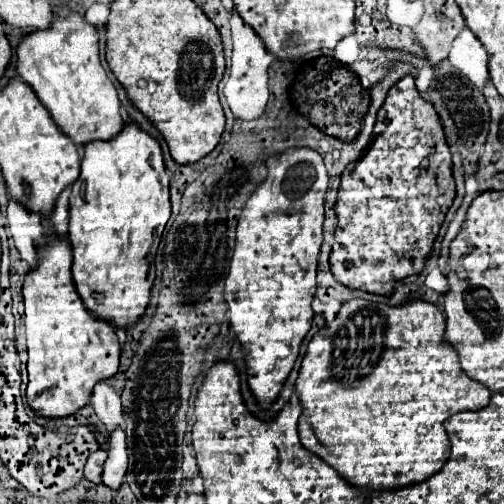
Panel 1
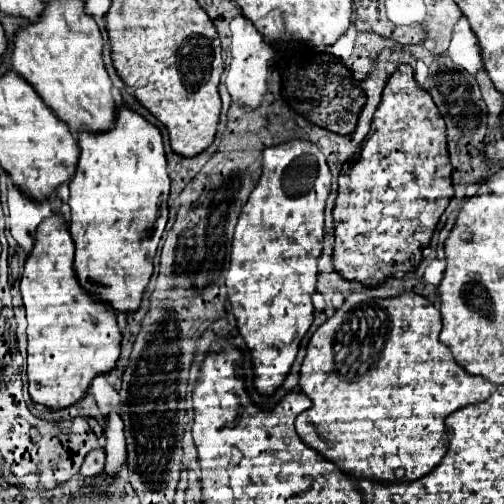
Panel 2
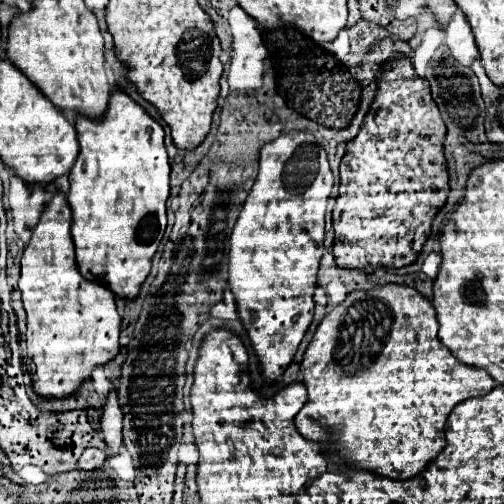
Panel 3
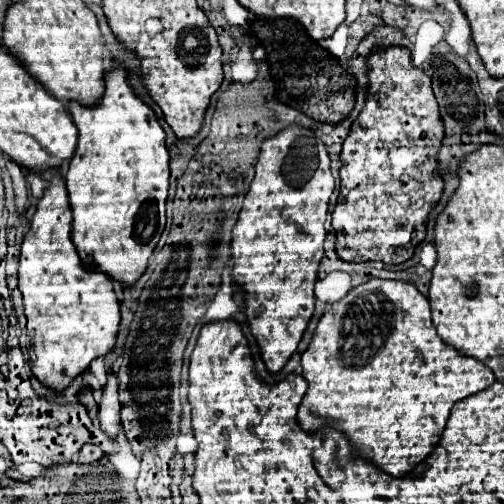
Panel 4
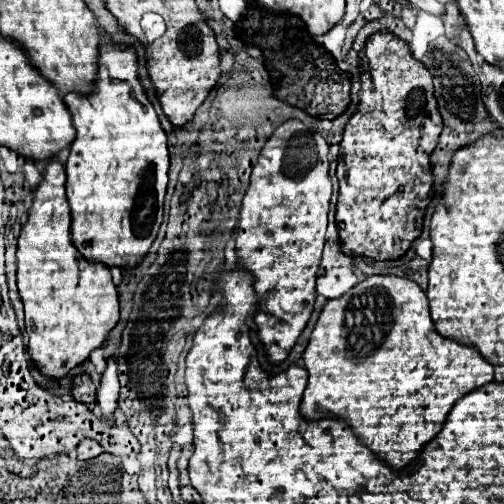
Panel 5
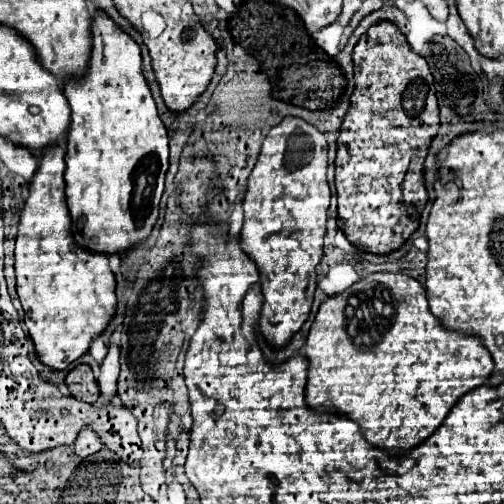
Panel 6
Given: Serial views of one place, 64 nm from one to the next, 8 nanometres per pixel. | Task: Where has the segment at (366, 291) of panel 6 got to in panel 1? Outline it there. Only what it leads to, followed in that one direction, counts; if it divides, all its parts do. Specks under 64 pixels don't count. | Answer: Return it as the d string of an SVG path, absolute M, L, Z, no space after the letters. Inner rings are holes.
M352 298L352 300L344 302L338 316L332 322L328 322L310 340L308 352L302 360L300 374L296 380L296 392L304 406L302 416L298 420L298 434L300 434L304 448L310 448L312 454L326 460L350 484L362 486L362 488L374 488L374 490L376 488L402 488L408 484L422 482L428 476L436 474L450 456L450 440L444 430L444 420L448 420L452 414L462 412L462 410L484 408L492 396L492 392L484 384L480 384L478 380L472 380L470 376L464 374L464 370L460 368L460 362L458 362L458 354L454 352L454 348L448 342L444 342L444 328L446 328L444 324L446 324L446 320L444 320L444 314L438 310L438 306L424 302L424 300L406 300L400 306L388 306L382 302L362 302L360 298Z

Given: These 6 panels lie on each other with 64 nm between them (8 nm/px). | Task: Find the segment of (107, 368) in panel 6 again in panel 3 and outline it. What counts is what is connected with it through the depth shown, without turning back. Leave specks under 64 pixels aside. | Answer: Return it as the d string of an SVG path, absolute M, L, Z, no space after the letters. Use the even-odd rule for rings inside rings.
M116 388L108 392L108 398L102 406L102 418L100 428L104 432L104 440L110 446L110 454L118 454L118 448L122 444L122 410L118 406Z

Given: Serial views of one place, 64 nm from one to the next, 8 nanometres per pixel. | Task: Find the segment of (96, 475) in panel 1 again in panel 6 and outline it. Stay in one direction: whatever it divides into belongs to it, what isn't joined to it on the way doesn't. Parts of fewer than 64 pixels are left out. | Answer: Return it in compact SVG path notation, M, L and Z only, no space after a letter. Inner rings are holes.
M84 426L74 442L74 452L78 456L90 456L94 452L98 452L102 448L102 442L100 442L100 436L96 436L96 432L90 428L90 426Z

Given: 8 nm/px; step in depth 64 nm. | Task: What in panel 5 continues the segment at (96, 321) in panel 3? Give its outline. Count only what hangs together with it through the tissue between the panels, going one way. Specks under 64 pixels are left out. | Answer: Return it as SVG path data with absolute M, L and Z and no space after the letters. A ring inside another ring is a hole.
M54 156L48 160L42 182L34 188L34 200L28 212L28 220L22 226L20 238L18 238L18 292L24 302L26 312L26 332L28 332L28 350L34 364L42 370L42 374L52 378L66 376L74 366L84 362L90 352L104 344L108 332L116 326L120 318L118 308L118 292L112 282L110 270L106 264L90 262L86 260L70 238L70 208L64 192L66 184L66 172L62 162Z

